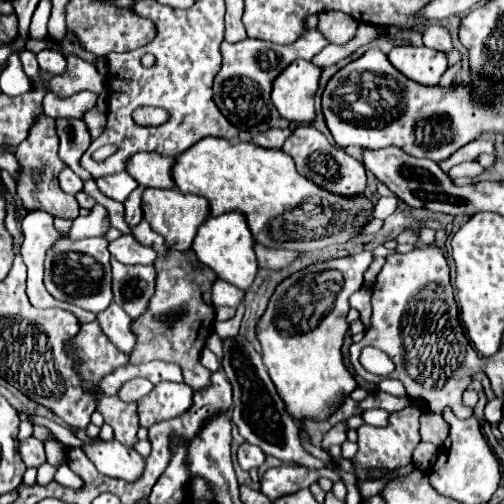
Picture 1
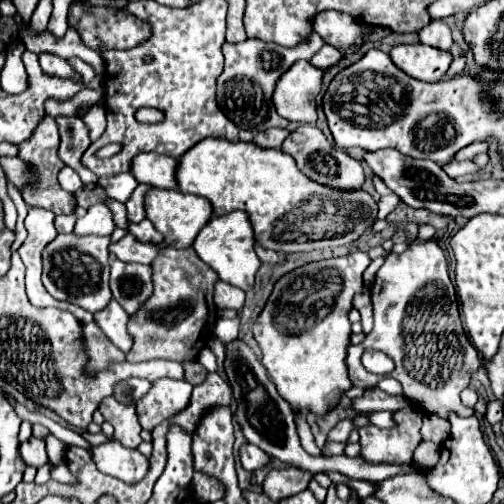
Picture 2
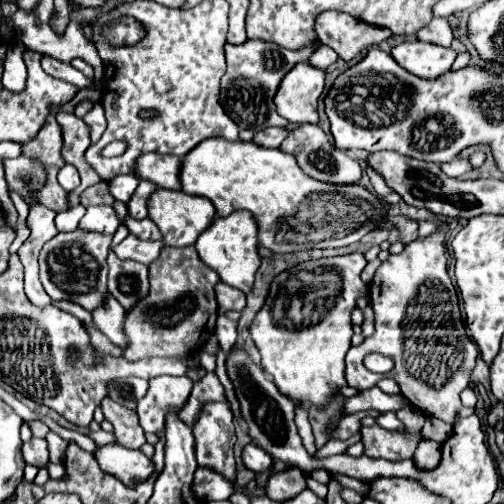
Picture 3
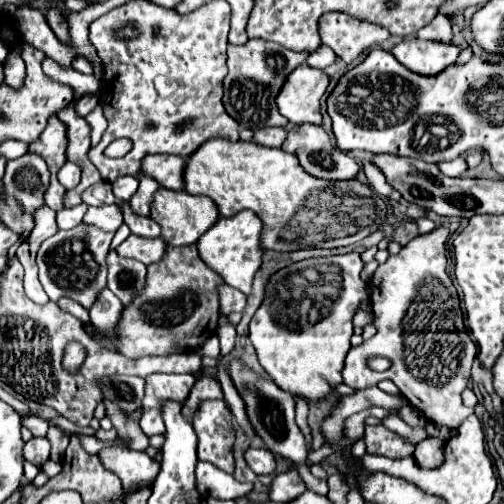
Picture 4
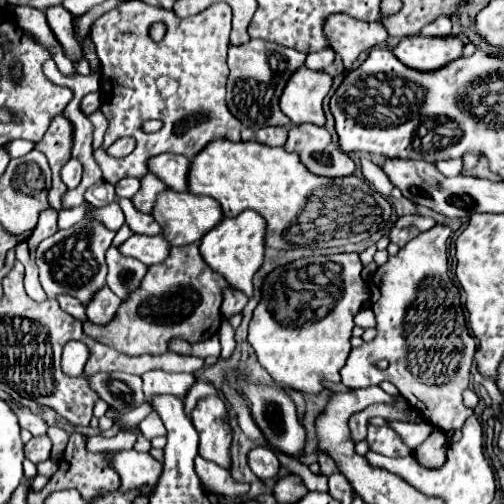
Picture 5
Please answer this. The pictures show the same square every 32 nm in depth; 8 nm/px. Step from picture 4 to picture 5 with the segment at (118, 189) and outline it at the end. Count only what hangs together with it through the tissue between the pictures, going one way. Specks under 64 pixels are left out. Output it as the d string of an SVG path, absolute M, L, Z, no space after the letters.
M124 178L124 180L116 182L114 188L116 188L118 198L132 198L140 188L140 180L138 178Z

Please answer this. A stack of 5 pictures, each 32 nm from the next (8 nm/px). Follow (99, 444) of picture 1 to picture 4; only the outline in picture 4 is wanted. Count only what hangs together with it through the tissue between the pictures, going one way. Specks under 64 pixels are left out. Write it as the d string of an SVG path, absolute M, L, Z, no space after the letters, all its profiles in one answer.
M106 446L98 452L104 468L114 472L126 490L136 490L138 486L152 484L160 472L158 462L154 462L146 452L136 452L124 446Z

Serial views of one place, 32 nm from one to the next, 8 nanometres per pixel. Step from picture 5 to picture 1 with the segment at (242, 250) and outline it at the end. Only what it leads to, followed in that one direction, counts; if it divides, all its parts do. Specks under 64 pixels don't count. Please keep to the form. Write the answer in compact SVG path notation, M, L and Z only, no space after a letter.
M228 212L222 216L208 216L208 220L204 220L204 224L198 228L198 234L194 238L192 250L196 252L196 258L212 268L216 272L216 276L220 280L226 280L242 290L248 290L256 272L258 272L258 264L256 264L256 256L254 256L254 238L248 230L246 218L240 212Z

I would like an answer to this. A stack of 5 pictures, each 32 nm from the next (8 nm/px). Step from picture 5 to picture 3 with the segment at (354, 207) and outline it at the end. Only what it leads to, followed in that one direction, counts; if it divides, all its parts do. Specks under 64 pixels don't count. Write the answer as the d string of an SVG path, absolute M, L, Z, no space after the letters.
M220 138L204 140L204 144L198 144L196 148L192 148L192 152L188 152L188 156L182 160L180 184L182 184L182 192L208 198L216 208L216 216L228 216L234 210L252 212L258 224L260 246L278 254L348 246L358 242L364 234L368 234L380 222L380 200L374 194L370 194L366 188L358 184L332 186L318 180L310 180L298 168L292 154L286 154L282 150L262 148L254 142L242 142L242 140L230 142Z

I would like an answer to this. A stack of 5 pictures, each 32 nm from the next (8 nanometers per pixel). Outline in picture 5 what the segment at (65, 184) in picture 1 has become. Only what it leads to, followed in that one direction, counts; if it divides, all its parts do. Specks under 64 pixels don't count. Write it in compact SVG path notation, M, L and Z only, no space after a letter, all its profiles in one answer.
M68 160L68 164L64 164L62 172L62 182L68 186L68 188L76 188L80 184L80 178L82 178L82 164L78 160Z

